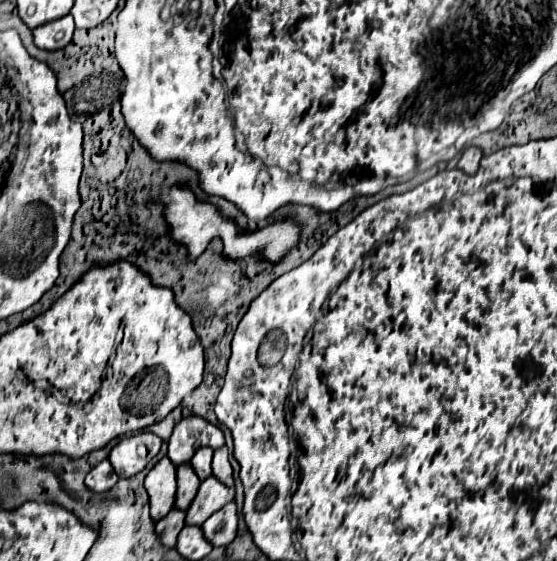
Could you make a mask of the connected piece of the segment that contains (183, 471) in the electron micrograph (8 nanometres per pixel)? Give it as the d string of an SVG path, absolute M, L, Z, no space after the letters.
M185 462L181 466L177 466L177 494L175 494L175 508L179 510L187 510L191 500L197 494L201 480L197 478L195 470L191 470L191 464Z

